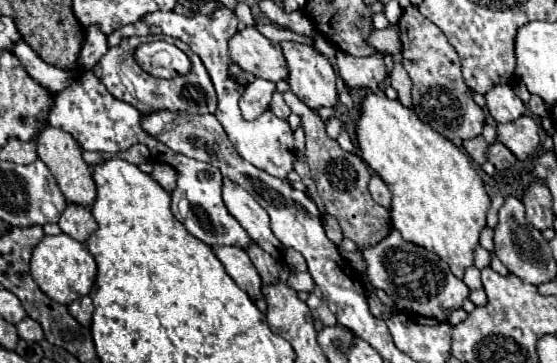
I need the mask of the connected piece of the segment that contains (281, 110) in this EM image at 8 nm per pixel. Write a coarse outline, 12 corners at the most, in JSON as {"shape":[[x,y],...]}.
{"shape":[[273,93],[273,113],[287,119],[291,109],[285,105],[281,93]]}

